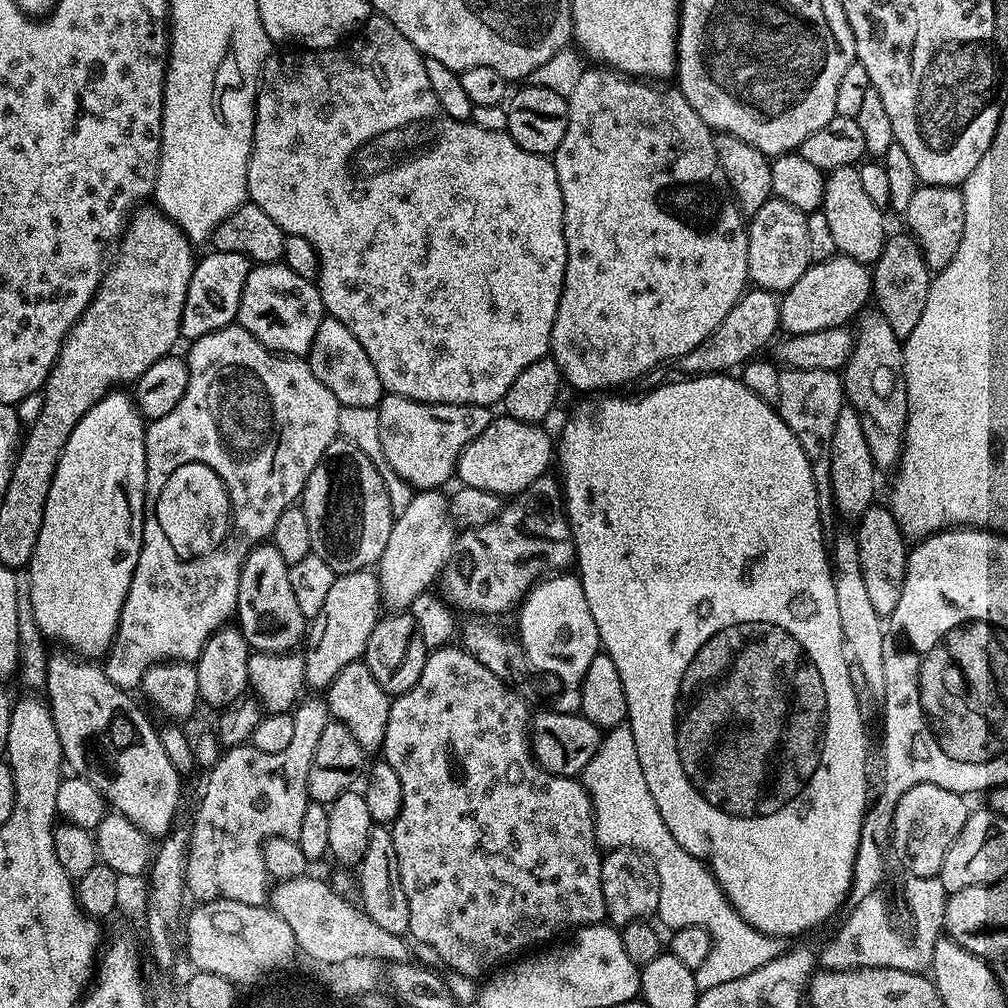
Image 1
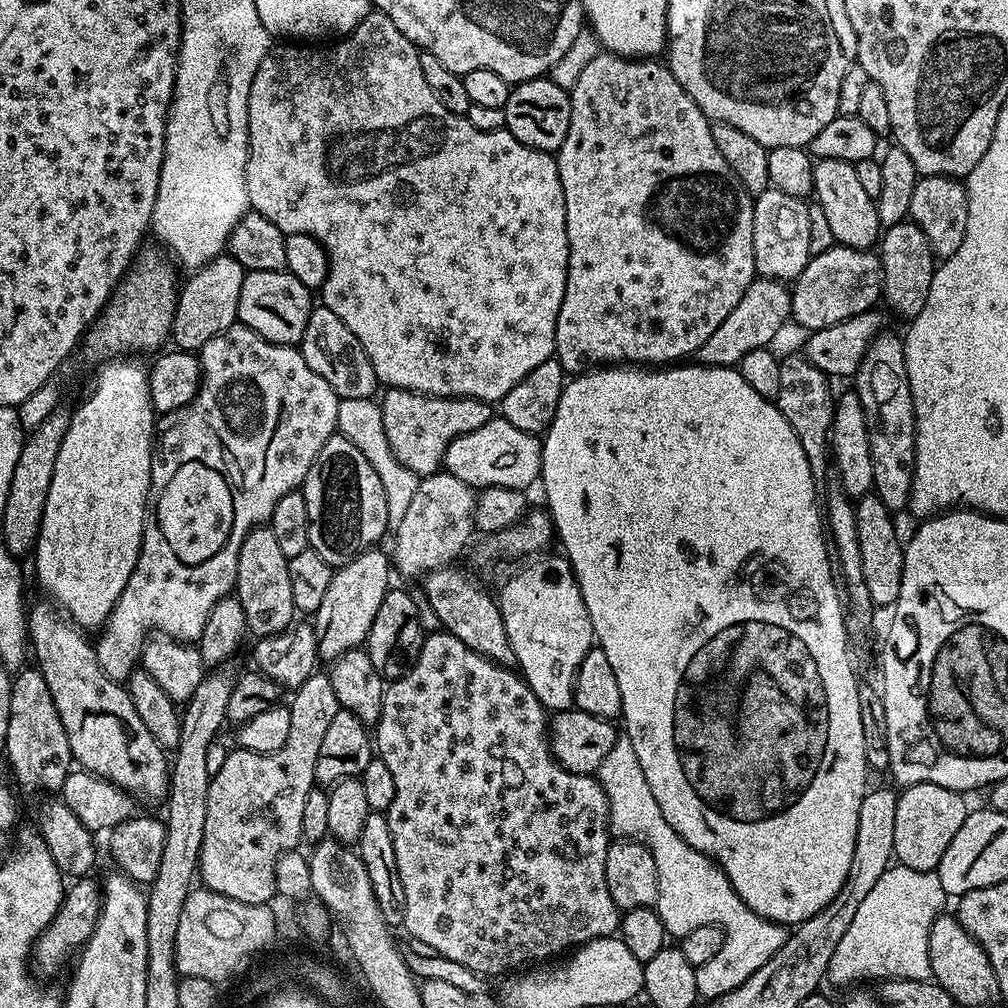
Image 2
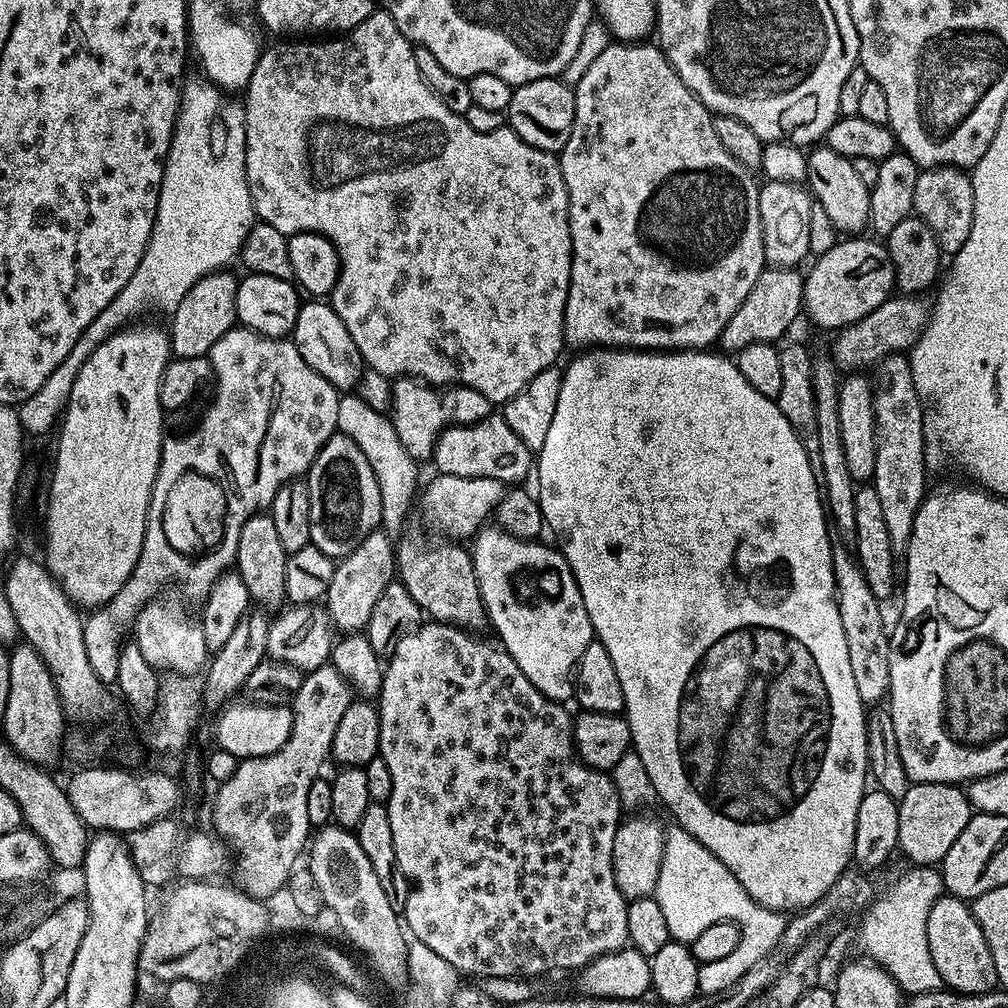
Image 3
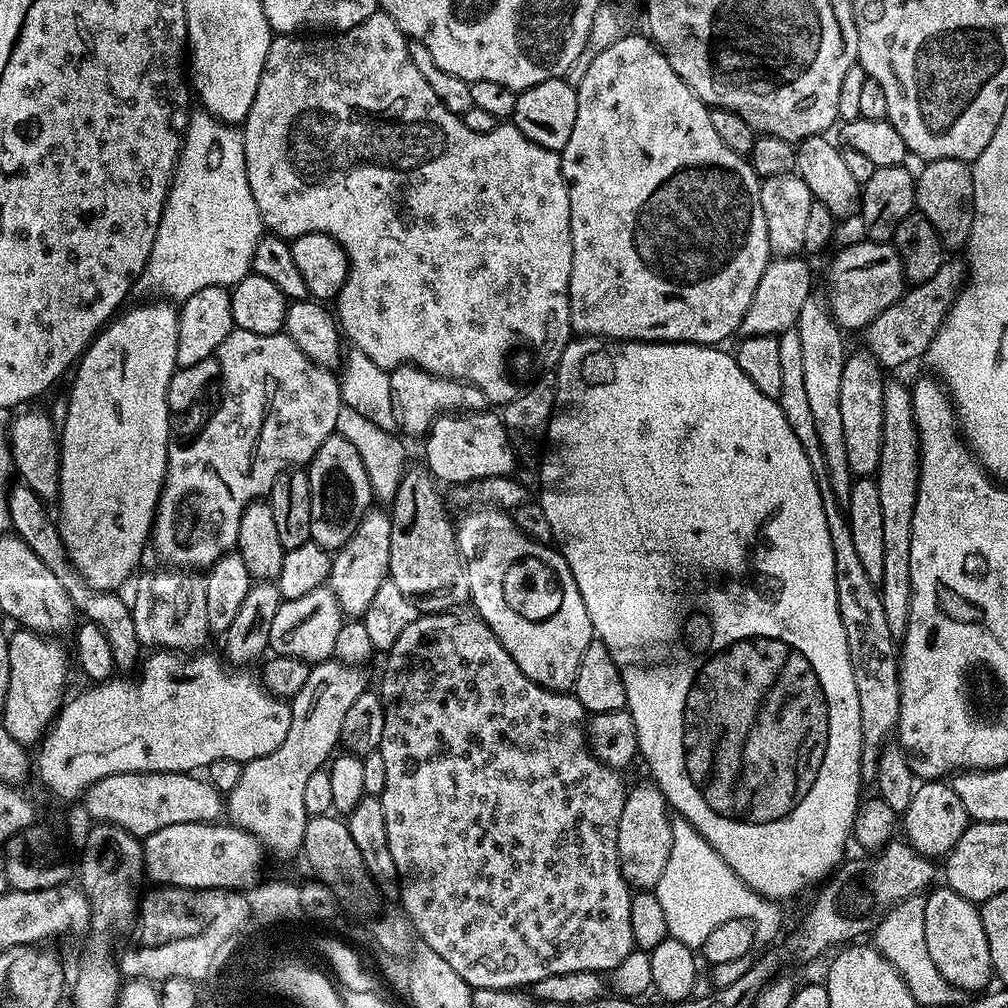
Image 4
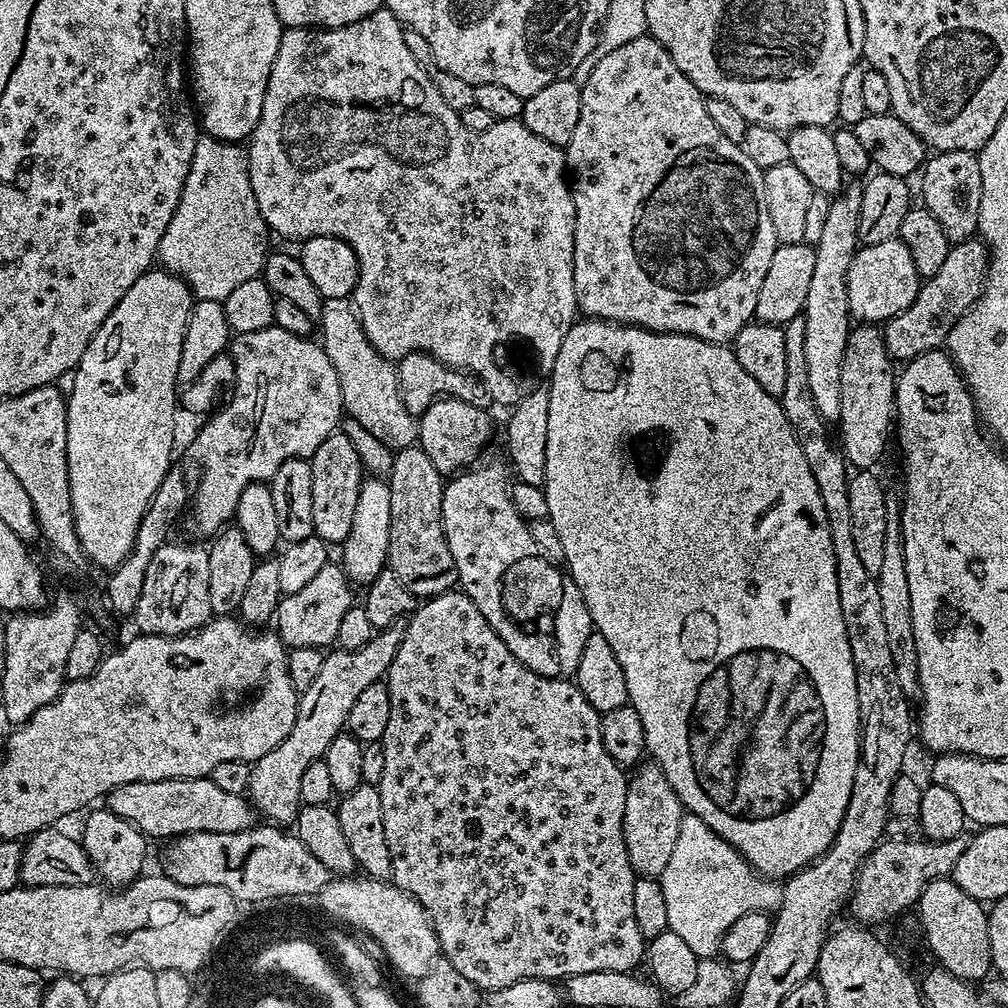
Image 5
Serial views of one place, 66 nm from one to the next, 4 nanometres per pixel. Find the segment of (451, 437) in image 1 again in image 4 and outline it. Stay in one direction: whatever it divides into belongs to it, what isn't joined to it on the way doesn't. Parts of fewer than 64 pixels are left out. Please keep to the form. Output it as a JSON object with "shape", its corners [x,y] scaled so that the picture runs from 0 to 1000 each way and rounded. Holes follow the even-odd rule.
{"shape":[[[397,361],[385,369],[387,375],[387,395],[391,395],[391,411],[398,426],[402,425],[409,433],[420,434],[431,418],[441,411],[455,411],[458,409],[478,409],[485,404],[482,391],[474,387],[474,383],[463,381],[461,377],[451,377],[424,369],[414,361]]]}

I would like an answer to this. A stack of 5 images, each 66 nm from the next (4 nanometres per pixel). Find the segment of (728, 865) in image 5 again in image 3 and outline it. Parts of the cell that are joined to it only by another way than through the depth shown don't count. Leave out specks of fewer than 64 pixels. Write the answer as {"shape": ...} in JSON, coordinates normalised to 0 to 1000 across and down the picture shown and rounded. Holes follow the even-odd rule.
{"shape":[[[667,815],[662,818],[659,830],[659,846],[657,847],[657,863],[653,867],[653,879],[650,886],[653,899],[657,899],[657,908],[661,911],[661,919],[665,922],[667,933],[686,935],[700,923],[700,919],[708,919],[708,915],[722,913],[734,920],[732,938],[720,950],[712,954],[694,957],[692,962],[693,987],[712,986],[712,982],[722,982],[756,950],[766,945],[768,925],[766,929],[766,913],[768,906],[760,899],[748,895],[744,887],[720,863],[720,859],[692,831],[681,827],[674,817]]]}

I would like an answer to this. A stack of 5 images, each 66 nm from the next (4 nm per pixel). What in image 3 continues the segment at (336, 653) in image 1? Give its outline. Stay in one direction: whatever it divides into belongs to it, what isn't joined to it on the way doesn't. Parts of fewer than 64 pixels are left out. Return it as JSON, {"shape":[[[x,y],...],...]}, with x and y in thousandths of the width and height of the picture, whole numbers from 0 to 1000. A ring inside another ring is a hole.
{"shape":[[[380,526],[366,528],[346,552],[336,553],[331,573],[327,573],[323,602],[325,612],[329,614],[330,624],[337,629],[364,624],[371,597],[375,597],[375,589],[379,589],[379,585],[383,585],[383,581],[390,578],[393,570],[390,533],[385,532]]]}

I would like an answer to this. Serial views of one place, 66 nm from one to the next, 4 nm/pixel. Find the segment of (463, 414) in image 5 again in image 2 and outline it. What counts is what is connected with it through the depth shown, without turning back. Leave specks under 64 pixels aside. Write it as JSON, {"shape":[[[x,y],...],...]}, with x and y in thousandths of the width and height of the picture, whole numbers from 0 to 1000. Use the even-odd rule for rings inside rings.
{"shape":[[[492,411],[482,423],[474,423],[474,427],[466,427],[466,431],[458,431],[446,438],[440,451],[439,463],[450,474],[462,478],[469,486],[481,484],[515,484],[524,486],[536,474],[538,462],[538,437],[535,432],[514,427],[514,423],[506,423],[499,413]]]}

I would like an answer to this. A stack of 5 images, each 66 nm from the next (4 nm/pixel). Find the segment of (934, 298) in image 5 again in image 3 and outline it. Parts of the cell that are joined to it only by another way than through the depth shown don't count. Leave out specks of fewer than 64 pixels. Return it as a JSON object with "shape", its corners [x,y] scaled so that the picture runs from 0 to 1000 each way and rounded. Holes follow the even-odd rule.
{"shape":[[[886,292],[882,294],[879,300],[875,300],[875,304],[871,304],[871,308],[863,308],[863,312],[859,312],[859,315],[832,326],[828,330],[829,338],[825,341],[823,356],[829,360],[829,364],[833,366],[834,370],[849,371],[857,367],[860,361],[865,363],[880,353],[900,350],[911,339],[915,327],[921,322],[923,302],[917,297],[918,295],[913,292]]]}

